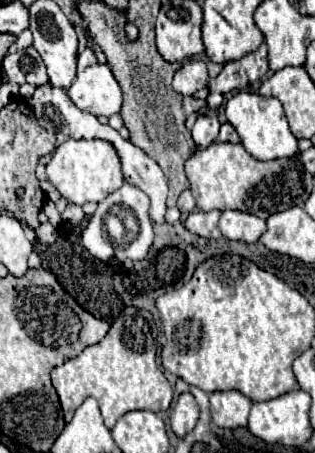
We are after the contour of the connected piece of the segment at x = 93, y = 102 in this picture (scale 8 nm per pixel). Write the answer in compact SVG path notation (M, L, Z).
M91 47L79 53L77 79L69 87L71 101L85 113L111 117L121 109L121 87L109 65L99 63Z

